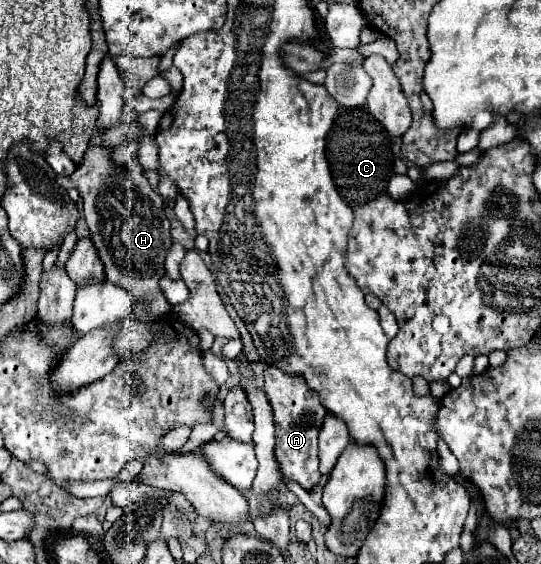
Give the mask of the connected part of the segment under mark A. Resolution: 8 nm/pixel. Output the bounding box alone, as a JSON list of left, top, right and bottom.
[264,366,326,490]

